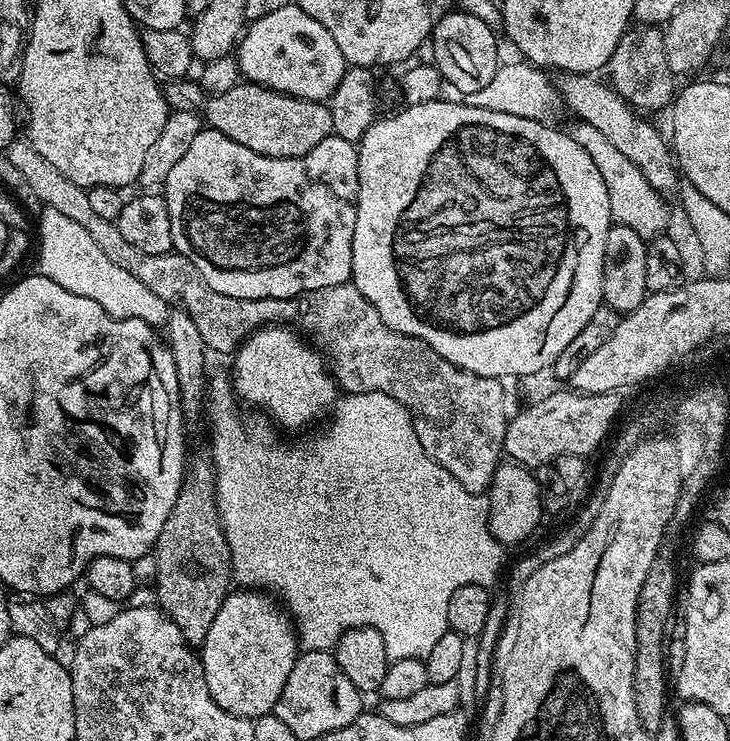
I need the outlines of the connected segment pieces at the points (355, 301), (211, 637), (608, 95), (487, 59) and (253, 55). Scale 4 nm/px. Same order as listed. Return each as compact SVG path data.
M351 282L326 286L322 290L310 290L299 297L295 304L296 320L301 328L299 331L307 334L311 343L330 361L330 371L337 385L348 394L390 394L390 398L397 400L410 414L418 442L422 442L422 450L426 450L426 454L434 458L438 466L445 468L458 482L458 486L462 486L462 490L475 496L484 496L491 483L492 473L501 461L510 419L505 381L495 376L479 376L462 370L446 362L446 358L439 356L421 340L390 330L386 322L382 322L375 306Z
M229 591L218 614L214 614L214 622L210 622L210 631L206 634L198 655L204 666L204 681L210 690L210 698L214 698L214 702L218 702L222 710L235 716L249 718L269 715L275 709L278 698L286 686L286 678L290 678L290 670L298 655L298 637L294 621L271 595L263 591Z
M560 74L555 77L554 84L562 97L563 103L568 103L573 114L583 123L594 126L608 142L630 162L642 170L642 174L652 184L652 187L661 194L668 194L668 191L676 184L678 172L674 167L674 156L670 151L670 144L667 139L660 137L659 132L650 124L636 121L637 115L633 109L628 107L627 102L615 92L607 83L602 84L595 80L592 74Z
M448 10L435 21L430 33L430 48L437 71L445 81L453 84L460 94L482 90L493 78L502 63L500 48L496 45L493 25L482 22L469 12Z
M295 2L282 6L282 10L274 10L274 14L251 21L240 37L234 59L240 65L240 75L245 81L321 102L331 96L344 77L346 67L338 42L330 38L330 30L326 30L322 22L314 22L314 18Z

